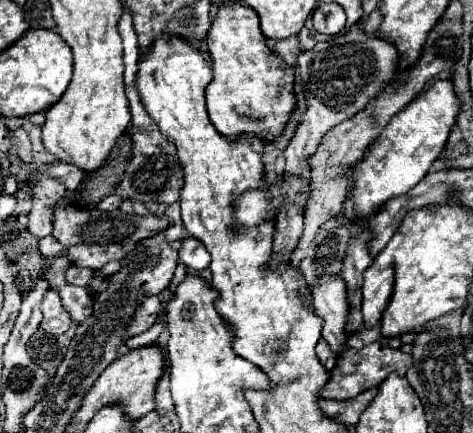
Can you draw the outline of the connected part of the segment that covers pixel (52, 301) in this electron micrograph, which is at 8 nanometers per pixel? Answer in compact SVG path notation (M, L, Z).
M49 290L47 296L43 298L41 310L43 310L43 322L41 322L41 330L43 332L47 332L51 336L59 336L59 334L65 334L69 330L71 318L65 312L59 294Z

